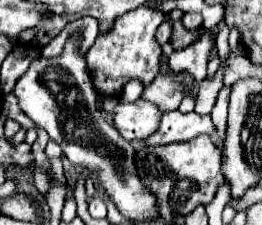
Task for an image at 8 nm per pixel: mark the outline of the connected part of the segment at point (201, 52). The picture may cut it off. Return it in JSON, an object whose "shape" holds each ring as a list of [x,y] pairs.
{"shape":[[[201,33],[201,39],[191,43],[185,49],[173,51],[169,57],[169,69],[171,73],[187,73],[193,77],[195,85],[199,85],[207,75],[207,55],[213,47],[213,39],[207,33]]]}

